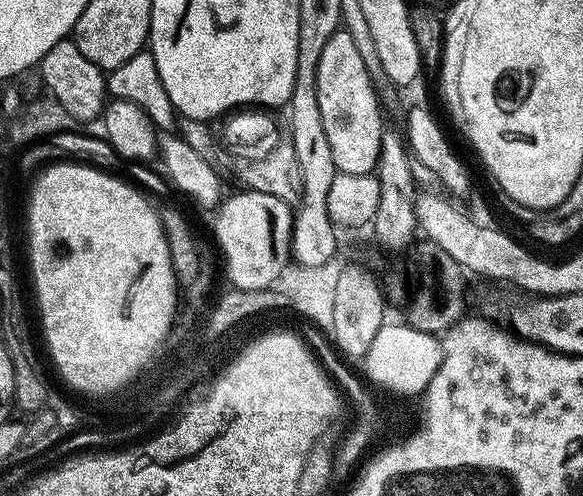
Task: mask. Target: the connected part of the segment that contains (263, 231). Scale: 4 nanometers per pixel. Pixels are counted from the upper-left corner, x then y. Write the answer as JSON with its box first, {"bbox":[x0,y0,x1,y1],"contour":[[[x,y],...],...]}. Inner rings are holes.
{"bbox":[214,188,294,290],"contour":[[[247,188],[241,189],[241,194],[232,194],[223,199],[214,210],[216,215],[216,242],[220,245],[220,254],[224,257],[224,270],[233,287],[242,290],[267,290],[270,286],[270,276],[280,273],[290,258],[292,249],[292,227],[294,210],[283,198],[258,192]]]}

